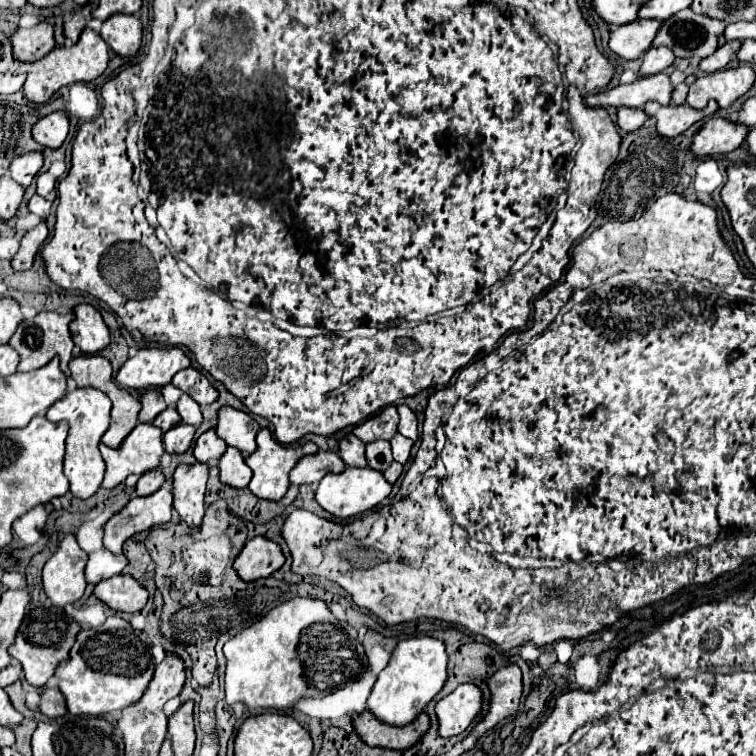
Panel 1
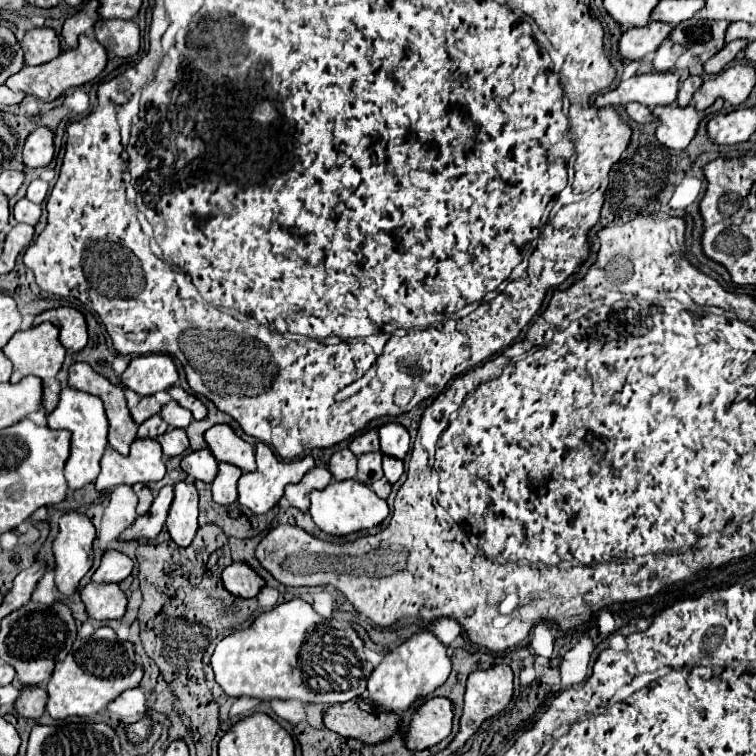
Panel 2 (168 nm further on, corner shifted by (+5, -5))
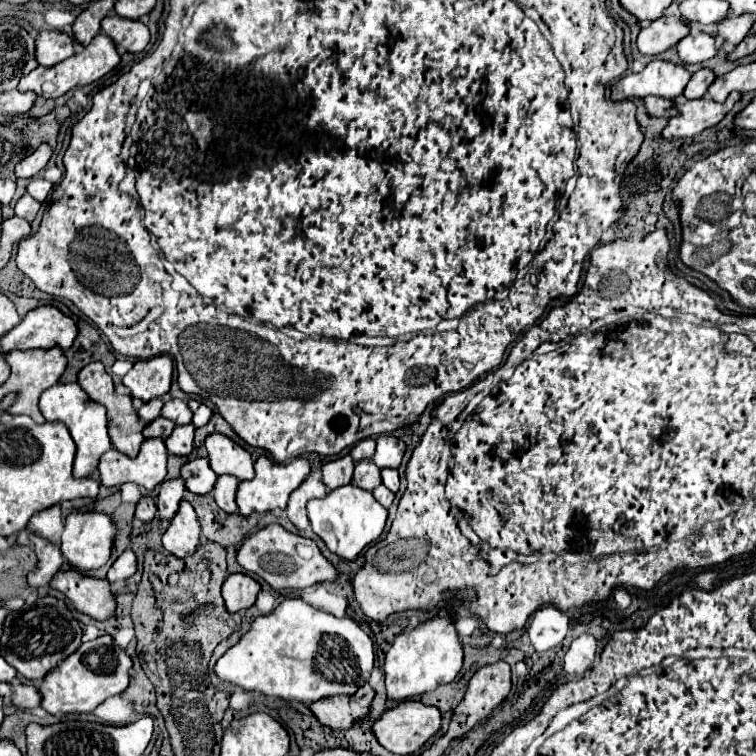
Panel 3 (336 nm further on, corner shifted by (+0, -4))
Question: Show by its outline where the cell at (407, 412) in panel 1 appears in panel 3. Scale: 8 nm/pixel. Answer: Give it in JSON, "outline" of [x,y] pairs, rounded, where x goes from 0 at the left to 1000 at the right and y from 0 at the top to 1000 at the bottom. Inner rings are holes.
{"outline":[[[503,575],[497,581],[497,599],[495,599],[495,612],[508,620],[508,618],[526,618],[532,610],[532,602],[537,597],[537,586],[521,575]]]}

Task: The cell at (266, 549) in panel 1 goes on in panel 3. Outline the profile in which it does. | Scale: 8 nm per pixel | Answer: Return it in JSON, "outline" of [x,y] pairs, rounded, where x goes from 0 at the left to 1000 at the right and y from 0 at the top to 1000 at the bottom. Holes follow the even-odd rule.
{"outline":[[[325,758],[302,761],[302,766],[294,774],[294,790],[304,811],[315,811],[333,803],[341,784],[344,784],[344,771]]]}

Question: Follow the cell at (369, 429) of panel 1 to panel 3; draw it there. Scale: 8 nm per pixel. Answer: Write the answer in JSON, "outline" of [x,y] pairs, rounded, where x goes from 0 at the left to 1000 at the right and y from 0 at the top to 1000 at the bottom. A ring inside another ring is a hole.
{"outline":[[[489,578],[489,581],[481,581],[476,586],[471,586],[466,594],[463,594],[463,602],[468,610],[479,610],[479,607],[492,607],[495,602],[495,594],[497,594],[497,583]]]}

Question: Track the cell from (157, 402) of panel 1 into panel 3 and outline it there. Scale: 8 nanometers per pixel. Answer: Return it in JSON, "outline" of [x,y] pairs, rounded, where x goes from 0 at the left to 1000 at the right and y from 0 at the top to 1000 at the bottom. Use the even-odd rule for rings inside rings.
{"outline":[[[201,528],[201,530],[193,530],[193,533],[185,538],[185,544],[183,544],[185,557],[188,557],[190,562],[193,562],[193,560],[198,560],[198,557],[204,557],[204,554],[212,549],[214,536],[217,536],[217,530],[214,530],[214,528]]]}

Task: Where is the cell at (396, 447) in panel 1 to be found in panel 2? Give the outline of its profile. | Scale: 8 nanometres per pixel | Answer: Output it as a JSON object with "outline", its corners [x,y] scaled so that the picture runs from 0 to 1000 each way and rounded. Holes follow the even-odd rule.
{"outline":[[[509,603],[509,606],[507,606],[507,630],[509,630],[517,640],[522,640],[522,638],[530,632],[530,627],[533,627],[533,611],[530,611],[530,608],[522,608],[522,606],[517,606],[517,603]]]}

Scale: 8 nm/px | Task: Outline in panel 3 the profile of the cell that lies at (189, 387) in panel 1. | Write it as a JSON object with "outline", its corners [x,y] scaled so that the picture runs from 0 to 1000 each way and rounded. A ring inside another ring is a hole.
{"outline":[[[251,528],[251,530],[249,530],[249,538],[251,538],[251,541],[254,541],[254,546],[257,546],[254,560],[257,560],[259,565],[267,565],[267,562],[272,562],[272,560],[275,560],[275,554],[278,554],[278,549],[280,549],[280,541],[278,541],[278,538],[272,538],[270,533],[257,530],[257,528]]]}

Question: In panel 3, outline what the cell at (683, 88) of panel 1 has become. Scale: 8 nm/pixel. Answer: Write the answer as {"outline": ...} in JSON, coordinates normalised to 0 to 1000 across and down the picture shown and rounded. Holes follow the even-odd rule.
{"outline":[[[926,91],[926,94],[921,94],[921,97],[915,99],[915,104],[910,107],[907,118],[905,118],[905,128],[907,128],[907,131],[926,131],[926,128],[934,123],[937,112],[939,112],[944,104],[947,104],[947,99],[944,99],[939,91]]]}

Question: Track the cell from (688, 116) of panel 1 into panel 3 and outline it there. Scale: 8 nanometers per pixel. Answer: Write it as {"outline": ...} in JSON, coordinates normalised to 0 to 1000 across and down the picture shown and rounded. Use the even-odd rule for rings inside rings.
{"outline":[[[966,123],[958,136],[947,136],[939,131],[918,131],[897,139],[897,152],[886,155],[884,165],[876,173],[878,184],[910,184],[926,179],[931,171],[952,163],[958,152],[971,142],[979,131],[979,123]]]}

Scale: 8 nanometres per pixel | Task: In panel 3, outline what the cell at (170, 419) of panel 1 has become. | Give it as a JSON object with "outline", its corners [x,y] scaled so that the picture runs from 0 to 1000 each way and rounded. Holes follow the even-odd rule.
{"outline":[[[209,552],[209,554],[204,554],[201,560],[196,560],[196,562],[190,565],[188,573],[190,573],[193,581],[196,581],[196,578],[212,578],[212,581],[220,581],[220,578],[225,578],[228,567],[230,567],[230,560],[228,560],[225,554]]]}

